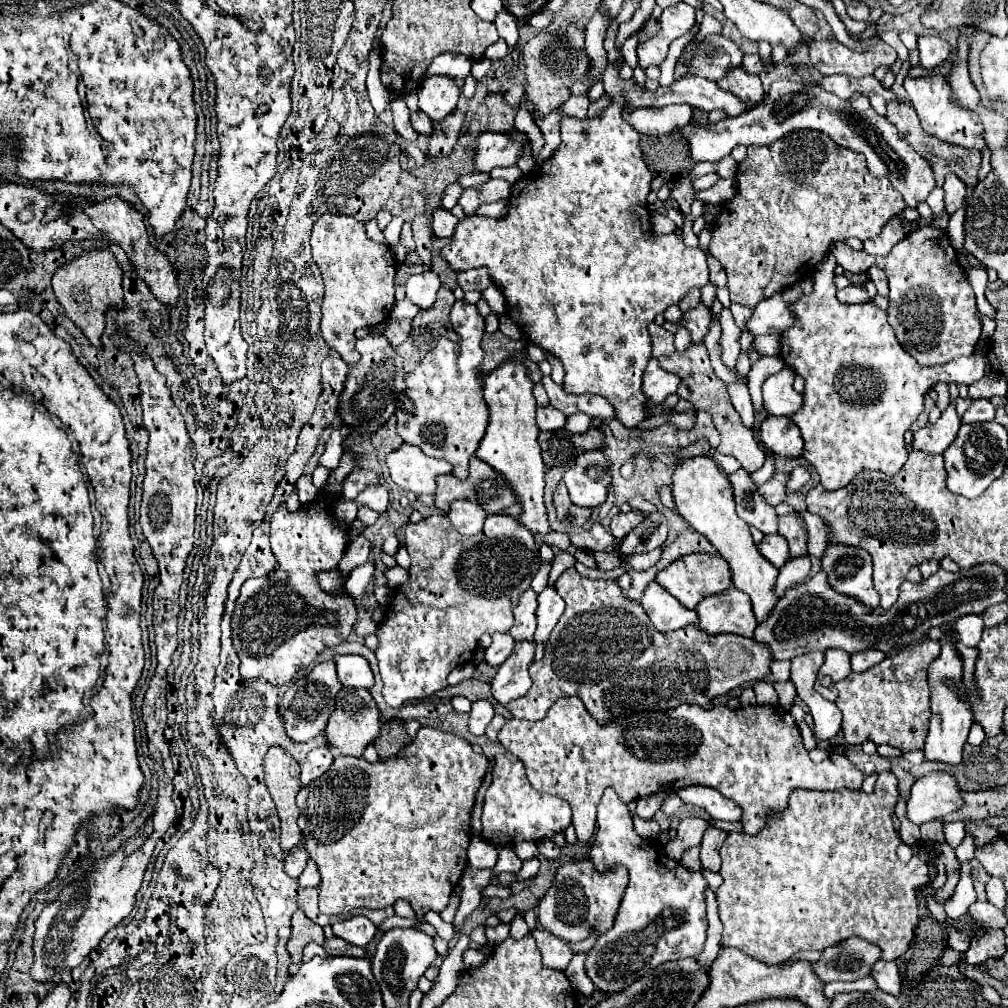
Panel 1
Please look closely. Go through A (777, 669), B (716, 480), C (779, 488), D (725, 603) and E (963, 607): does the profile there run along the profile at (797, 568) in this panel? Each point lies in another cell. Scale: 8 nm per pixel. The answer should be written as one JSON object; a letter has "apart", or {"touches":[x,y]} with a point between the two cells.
{"A":"apart","B":{"touches":[774,586]},"C":"apart","D":"apart","E":{"touches":[793,585]}}

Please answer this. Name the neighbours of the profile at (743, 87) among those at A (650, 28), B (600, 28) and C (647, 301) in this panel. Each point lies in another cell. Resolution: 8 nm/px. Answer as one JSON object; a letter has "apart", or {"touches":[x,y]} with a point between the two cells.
{"A":"apart","B":"apart","C":{"touches":[732,95]}}

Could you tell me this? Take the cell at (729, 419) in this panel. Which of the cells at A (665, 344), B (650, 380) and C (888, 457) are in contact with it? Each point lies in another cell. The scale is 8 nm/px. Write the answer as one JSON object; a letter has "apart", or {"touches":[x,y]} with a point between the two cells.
{"A":{"touches":[666,356]},"B":{"touches":[673,372]},"C":"apart"}

